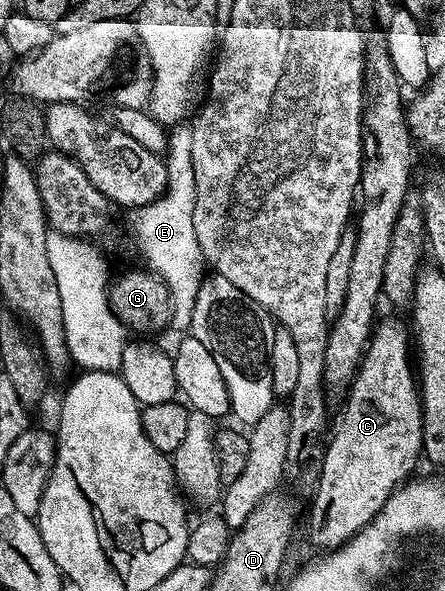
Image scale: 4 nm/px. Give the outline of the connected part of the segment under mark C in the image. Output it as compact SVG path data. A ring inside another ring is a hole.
M385 318L376 323L375 329L366 345L364 355L344 399L345 411L341 414L341 423L333 434L333 439L325 446L325 456L321 459L321 468L316 475L317 491L313 494L313 508L309 512L309 530L313 538L329 552L345 545L356 536L367 523L387 504L389 497L398 486L410 481L413 469L423 458L421 441L421 396L419 382L415 377L415 366L411 361L411 340L407 326L397 318Z

